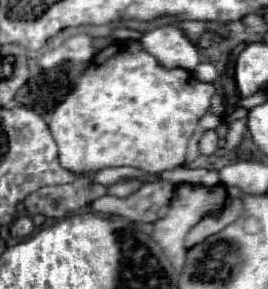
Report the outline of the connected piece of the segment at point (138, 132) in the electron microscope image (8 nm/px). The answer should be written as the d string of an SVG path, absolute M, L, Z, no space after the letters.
M114 28L112 38L124 42L106 46L92 58L88 68L75 73L80 78L84 72L78 86L54 110L48 124L58 144L62 168L70 172L98 172L110 166L136 166L148 174L158 174L162 170L174 170L184 162L190 128L208 112L216 88L214 84L200 82L190 70L164 68L148 50L144 50L138 42L140 36L142 34L136 30Z

